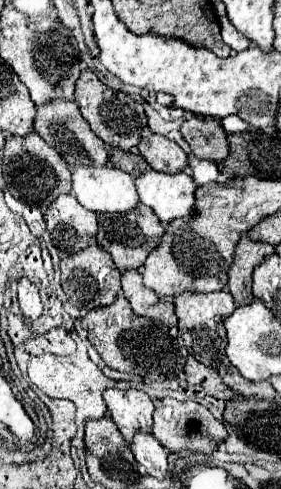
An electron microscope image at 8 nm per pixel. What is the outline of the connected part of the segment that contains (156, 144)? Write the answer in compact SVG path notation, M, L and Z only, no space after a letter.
M146 133L138 141L138 151L152 169L160 169L166 173L178 173L188 165L186 153L174 141L162 135Z

